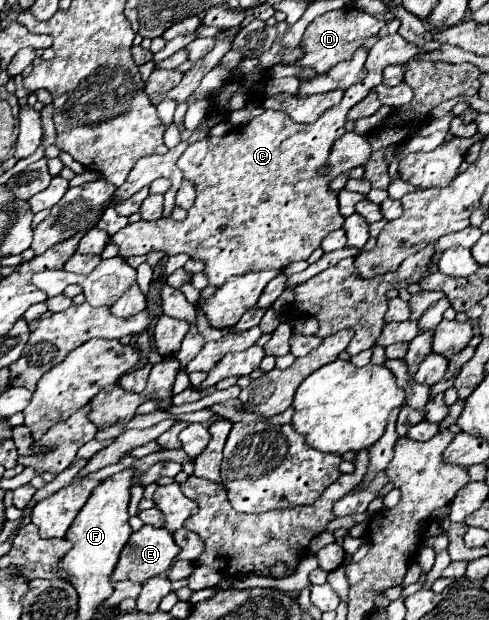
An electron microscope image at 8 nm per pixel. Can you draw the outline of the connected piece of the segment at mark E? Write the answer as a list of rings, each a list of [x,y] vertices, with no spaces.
[[[144,525],[140,531],[132,533],[130,541],[122,549],[118,567],[112,573],[112,581],[146,581],[154,575],[162,575],[170,569],[178,553],[180,547],[174,543],[174,537],[166,527]]]

